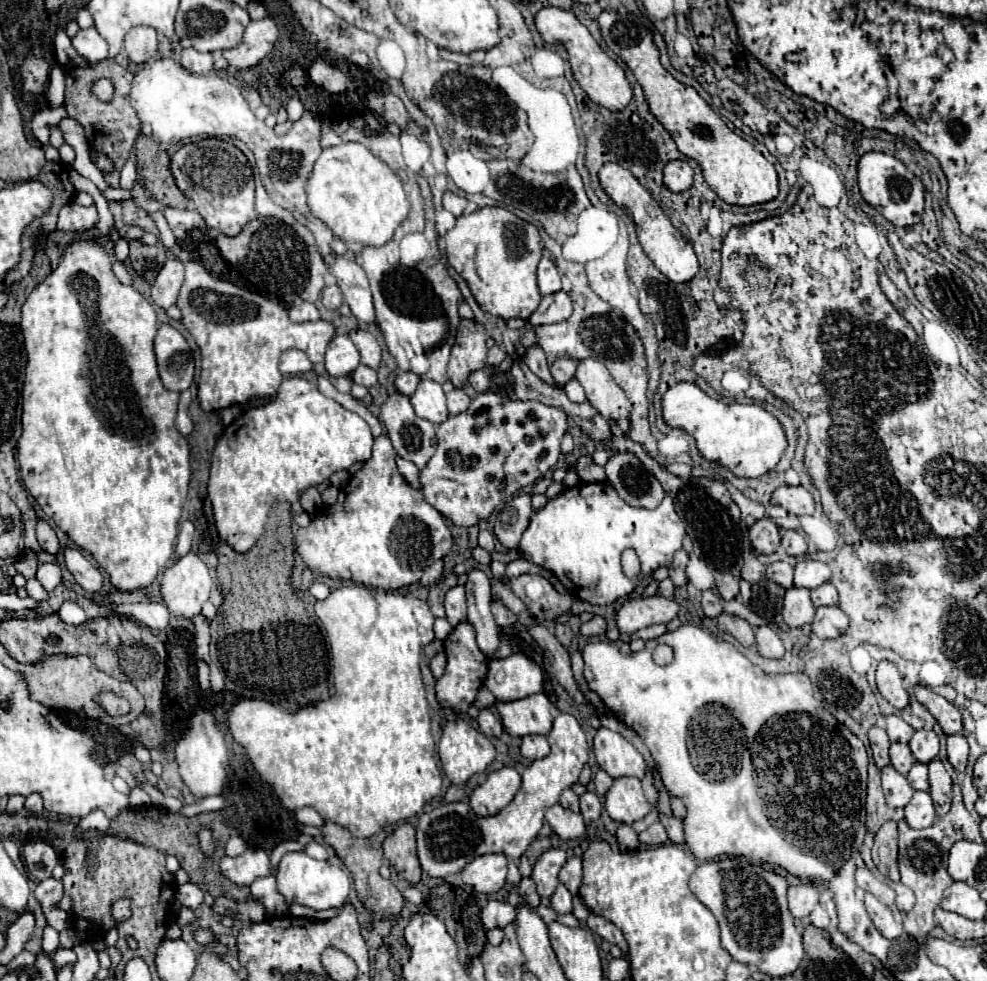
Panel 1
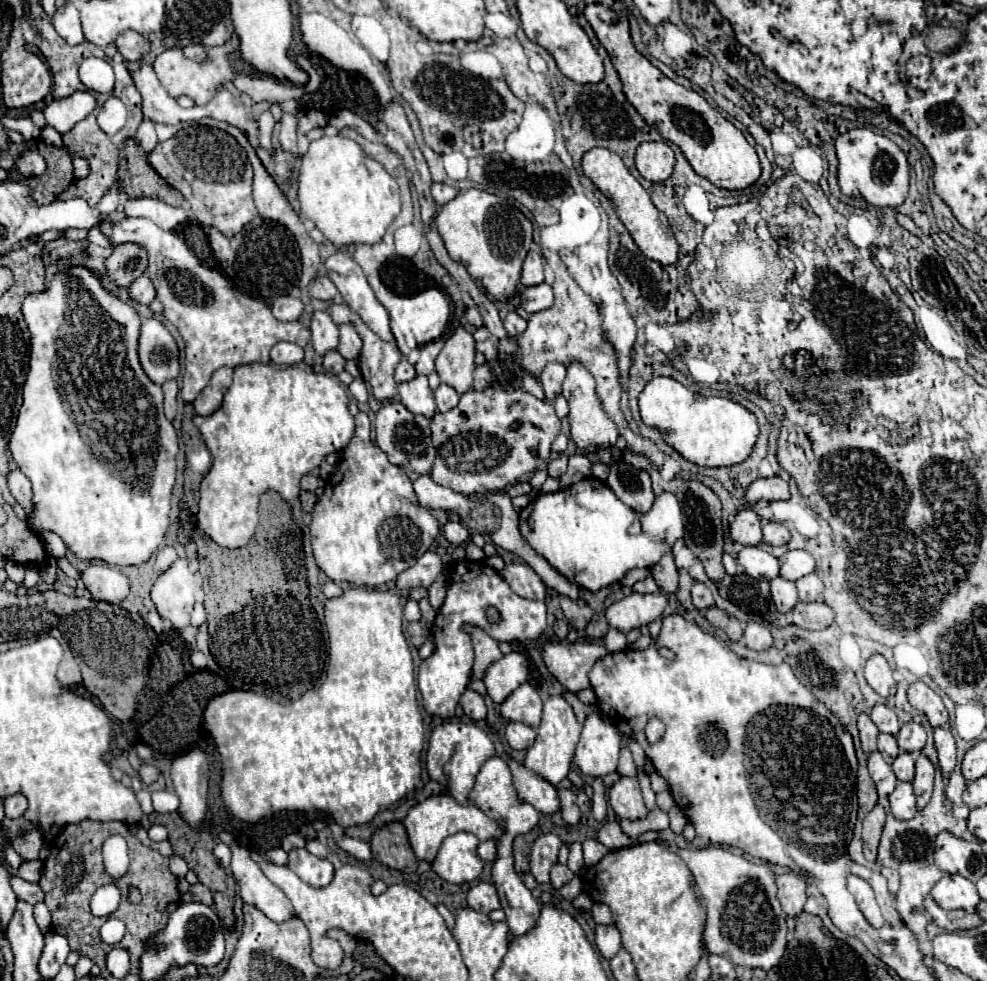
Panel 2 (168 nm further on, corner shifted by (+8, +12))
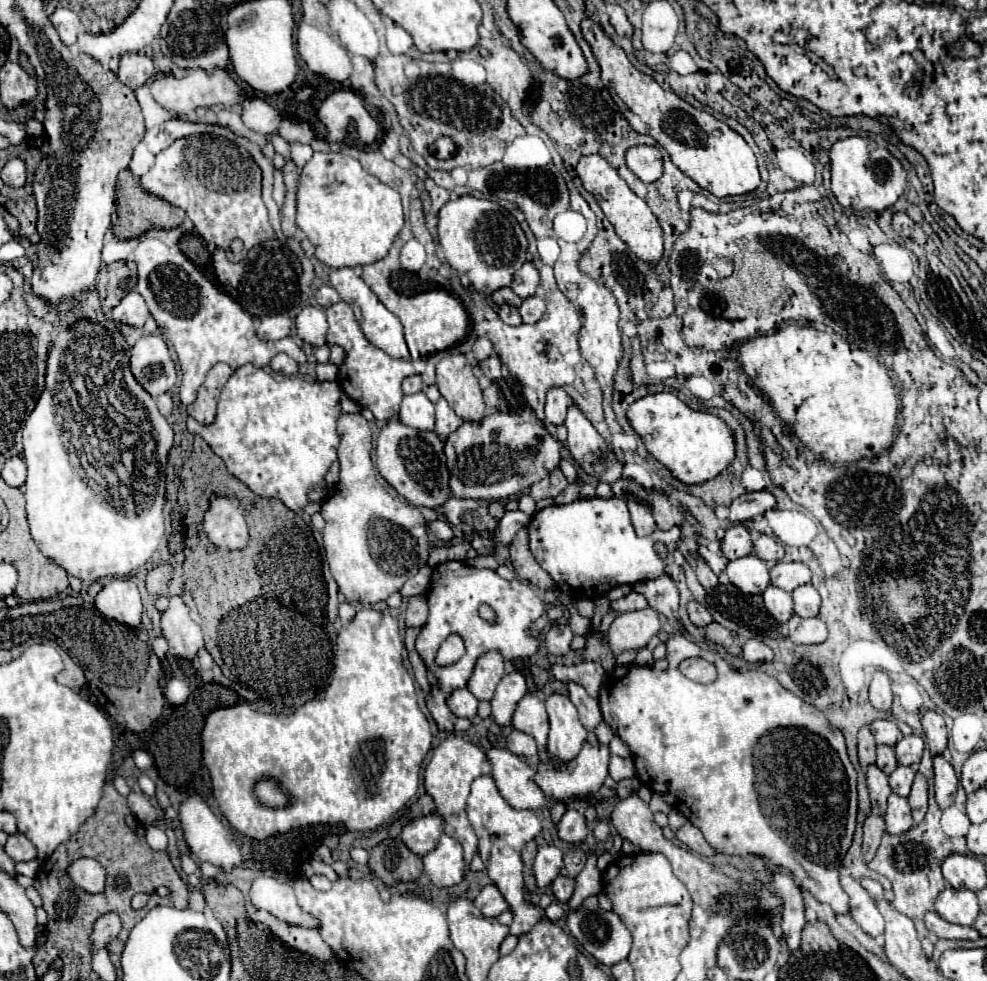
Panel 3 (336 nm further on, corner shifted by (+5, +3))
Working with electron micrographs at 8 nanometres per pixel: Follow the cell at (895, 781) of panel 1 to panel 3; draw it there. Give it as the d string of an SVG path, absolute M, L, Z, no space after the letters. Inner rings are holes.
M870 766L866 770L866 784L870 792L870 804L872 804L872 814L884 816L886 812L886 798L890 796L890 786L888 786L888 776L878 770L878 766Z

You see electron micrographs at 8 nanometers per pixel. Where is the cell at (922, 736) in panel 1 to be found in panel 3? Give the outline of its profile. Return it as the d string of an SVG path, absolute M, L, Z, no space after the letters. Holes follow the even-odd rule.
M904 736L900 742L896 742L894 752L896 752L896 760L902 766L912 766L918 764L922 758L922 750L924 750L924 740L920 736Z

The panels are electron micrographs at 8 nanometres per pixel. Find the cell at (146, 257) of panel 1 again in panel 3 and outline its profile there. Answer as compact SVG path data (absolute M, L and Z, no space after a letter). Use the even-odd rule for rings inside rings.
M114 262L100 270L98 294L104 312L110 312L128 292L136 288L136 264L134 262Z

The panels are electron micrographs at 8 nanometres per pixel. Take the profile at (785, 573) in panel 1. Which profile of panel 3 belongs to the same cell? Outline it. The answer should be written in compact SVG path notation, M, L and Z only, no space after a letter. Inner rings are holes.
M754 554L728 562L724 574L744 594L762 594L770 586L768 566Z

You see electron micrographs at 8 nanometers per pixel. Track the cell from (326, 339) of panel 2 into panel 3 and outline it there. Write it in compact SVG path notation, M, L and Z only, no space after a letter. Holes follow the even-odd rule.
M306 306L296 316L296 336L312 346L326 344L326 330L328 330L326 314L318 306Z

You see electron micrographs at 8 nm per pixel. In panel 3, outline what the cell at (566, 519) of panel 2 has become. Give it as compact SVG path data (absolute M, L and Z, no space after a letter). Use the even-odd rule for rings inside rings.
M578 498L572 504L548 506L530 520L530 552L552 576L556 586L578 600L604 596L614 586L660 578L672 558L660 558L654 544L662 542L668 554L672 554L678 540L678 526L668 532L656 530L646 538L638 538L630 524L628 506L620 498Z

